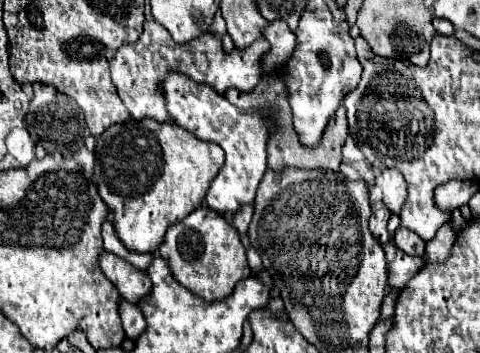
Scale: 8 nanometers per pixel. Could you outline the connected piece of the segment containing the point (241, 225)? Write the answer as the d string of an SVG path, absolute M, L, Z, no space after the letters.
M243 205L243 207L241 207L241 211L235 215L233 225L235 225L235 229L239 231L239 235L247 235L251 215L253 215L253 205Z

